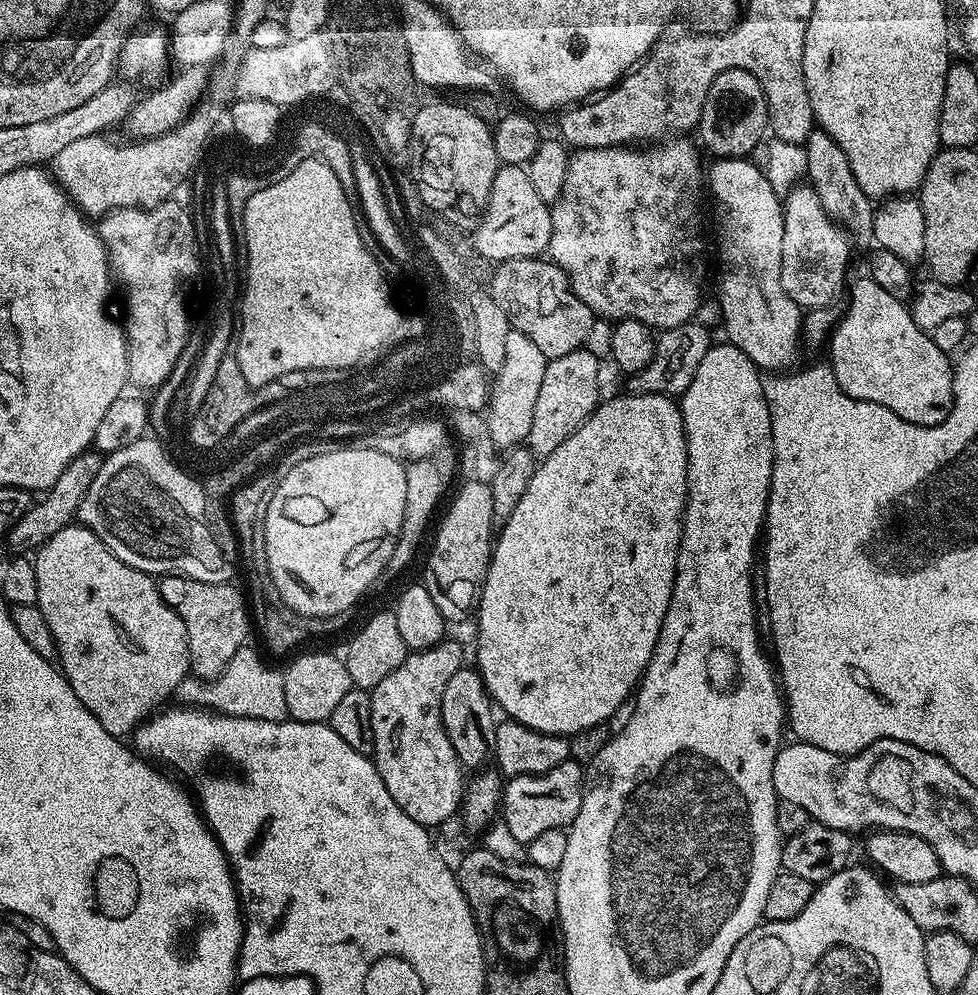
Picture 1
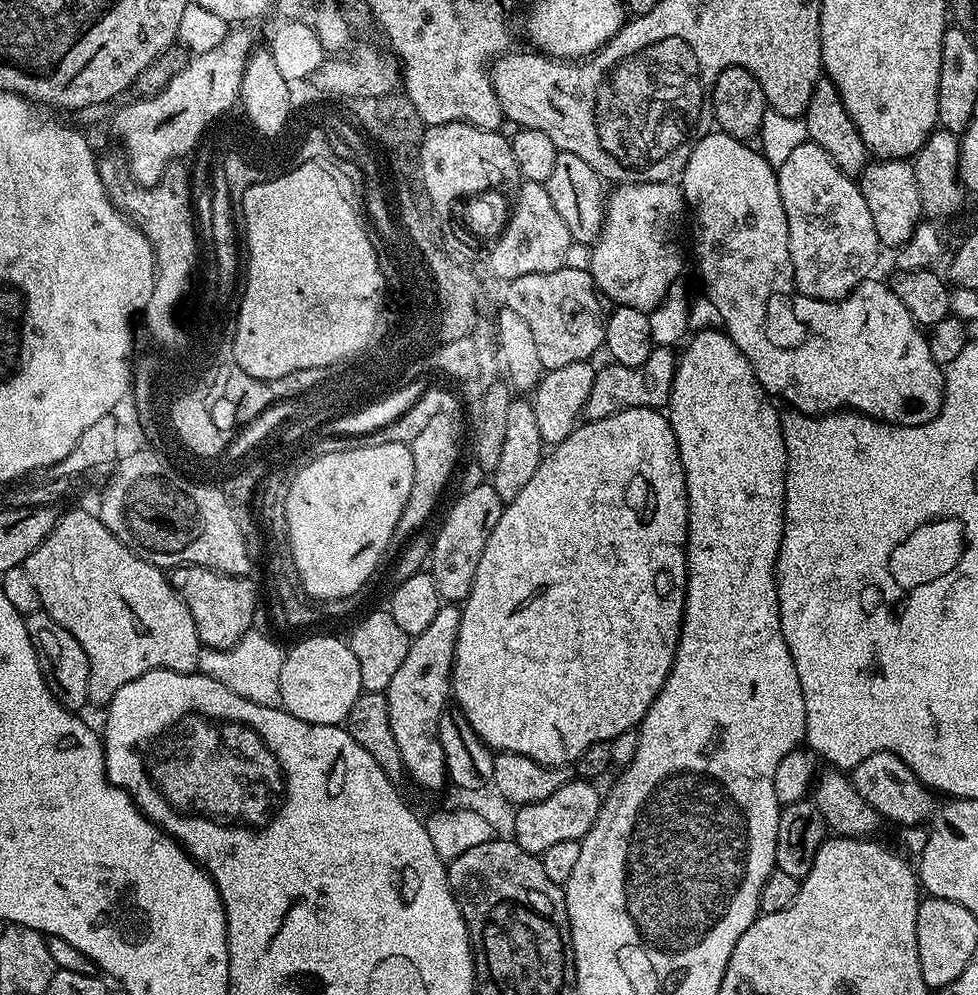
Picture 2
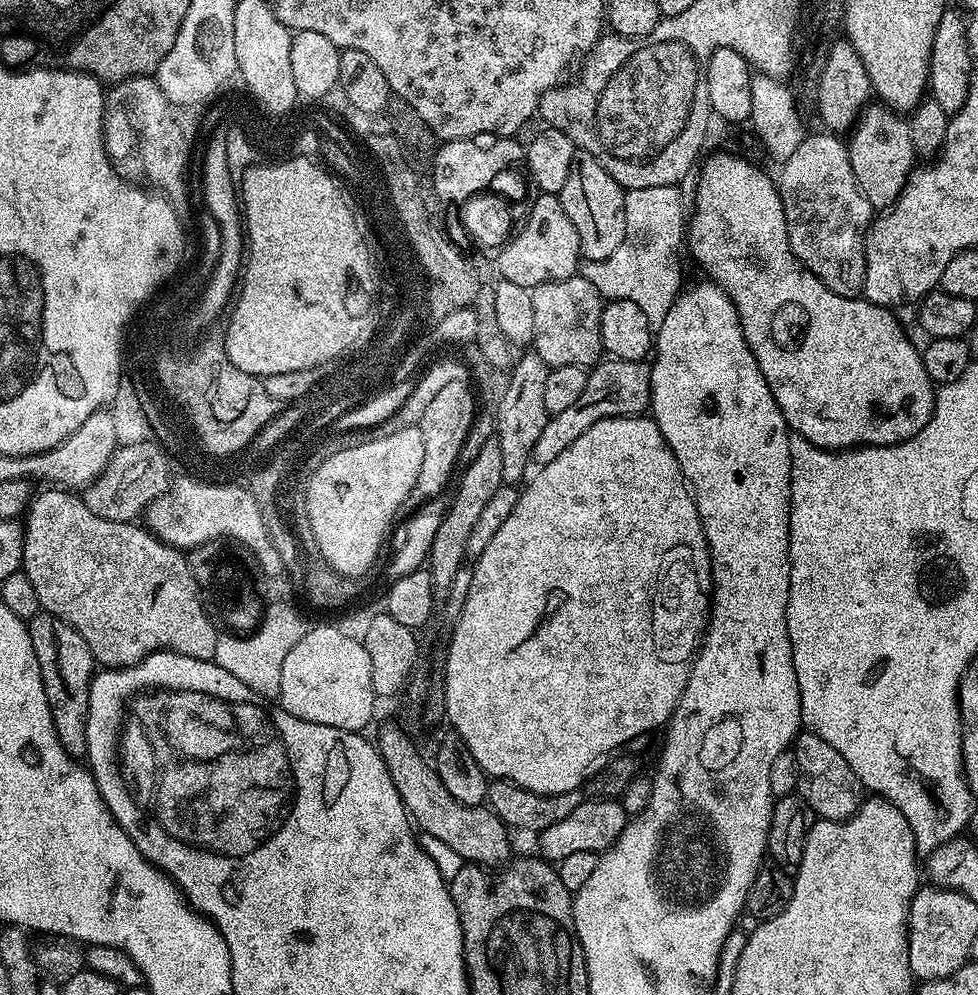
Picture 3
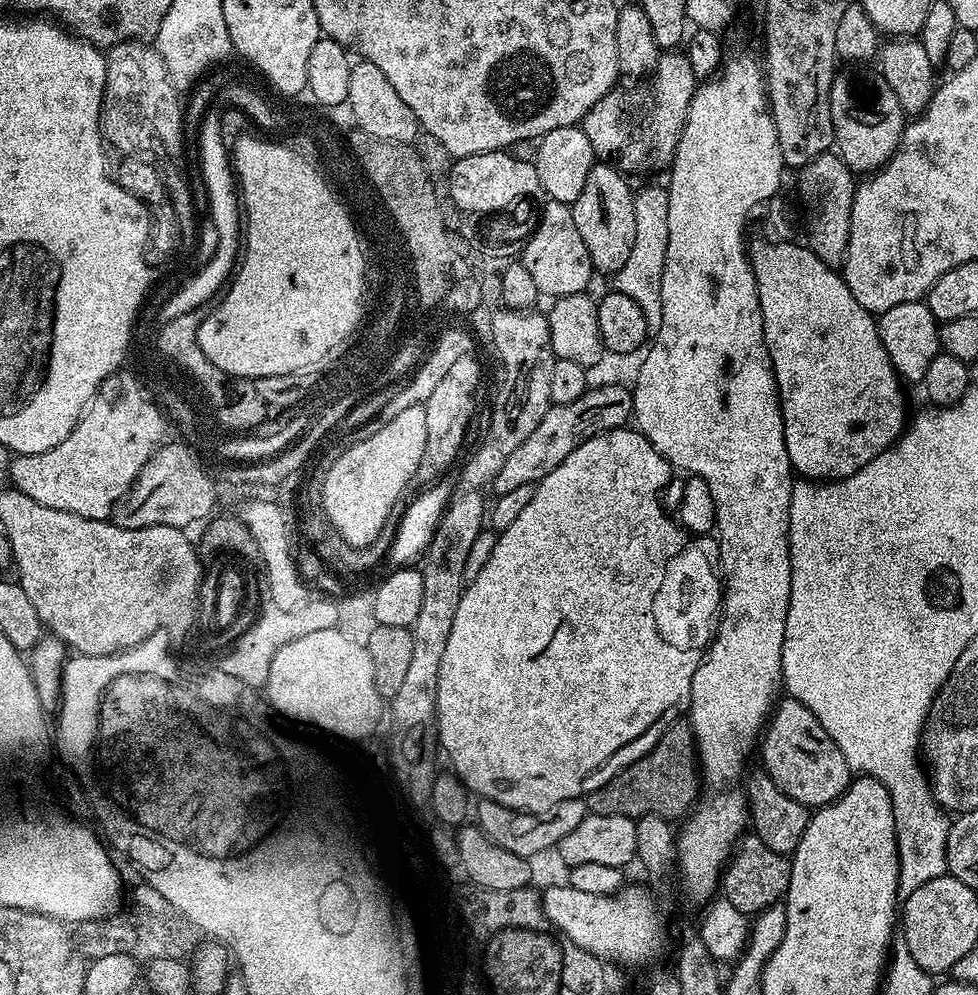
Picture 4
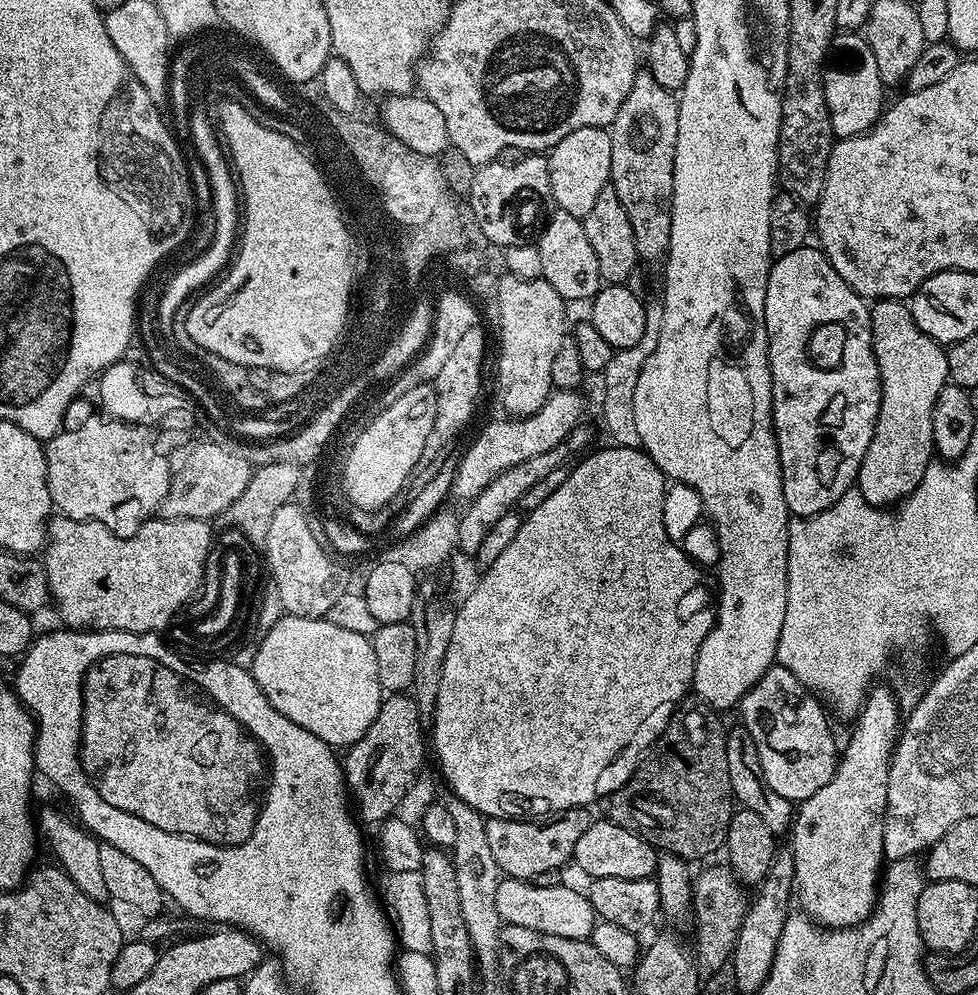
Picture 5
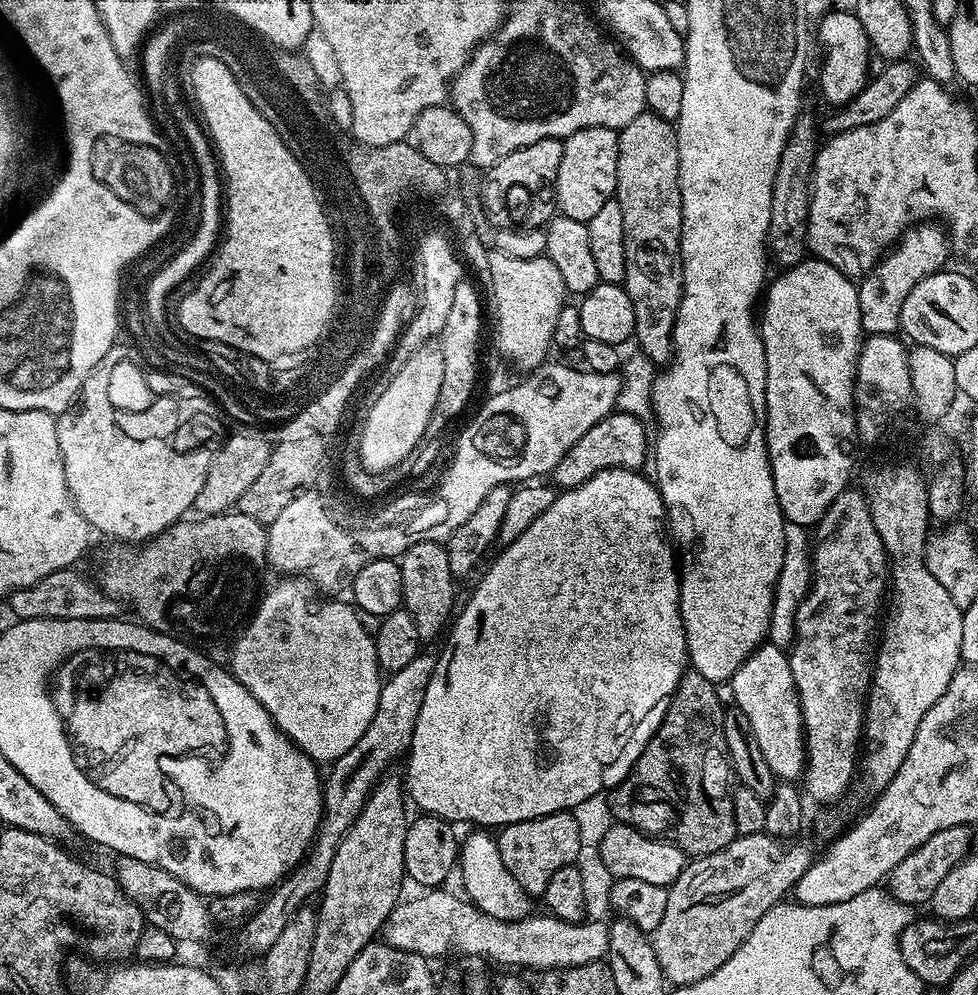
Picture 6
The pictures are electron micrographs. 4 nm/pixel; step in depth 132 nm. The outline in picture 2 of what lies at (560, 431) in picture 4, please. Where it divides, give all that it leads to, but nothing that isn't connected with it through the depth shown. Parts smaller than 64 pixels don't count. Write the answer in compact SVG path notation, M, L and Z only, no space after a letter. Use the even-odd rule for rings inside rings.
M653 347L650 358L637 368L627 368L615 362L597 371L594 386L590 386L590 398L586 398L583 419L601 420L610 418L610 414L627 408L663 409L672 396L672 383L676 373L677 353L671 347ZM673 352L673 353L672 353Z

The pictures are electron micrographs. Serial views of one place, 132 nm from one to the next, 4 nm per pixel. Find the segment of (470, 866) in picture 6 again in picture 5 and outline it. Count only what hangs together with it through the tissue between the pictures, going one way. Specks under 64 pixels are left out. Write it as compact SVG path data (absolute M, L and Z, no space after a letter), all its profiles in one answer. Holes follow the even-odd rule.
M504 878L500 881L494 902L498 905L498 914L504 924L527 928L534 926L539 932L562 938L588 940L598 923L596 911L592 908L587 895L581 889L579 892L576 888L567 888L563 882L538 888L535 883L527 880Z

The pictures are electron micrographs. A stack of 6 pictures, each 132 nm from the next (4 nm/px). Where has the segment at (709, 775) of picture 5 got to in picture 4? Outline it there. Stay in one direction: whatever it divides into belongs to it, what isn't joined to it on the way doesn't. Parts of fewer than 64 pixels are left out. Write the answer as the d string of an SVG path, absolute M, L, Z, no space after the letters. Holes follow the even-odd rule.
M691 723L672 724L660 736L660 741L649 750L645 756L637 758L633 764L628 764L617 776L612 776L605 782L604 788L608 791L608 797L604 792L596 788L590 792L590 812L594 816L631 816L639 818L646 814L658 814L669 818L683 818L691 813L698 797L702 792L702 777L698 771L698 757L696 754L696 736L692 733Z

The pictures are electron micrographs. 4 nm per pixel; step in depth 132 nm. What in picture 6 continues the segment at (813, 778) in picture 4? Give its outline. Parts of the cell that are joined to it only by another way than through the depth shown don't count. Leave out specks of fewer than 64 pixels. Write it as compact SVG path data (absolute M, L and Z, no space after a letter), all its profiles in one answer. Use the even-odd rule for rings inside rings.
M765 642L754 649L732 675L730 681L735 707L746 714L750 730L758 741L758 750L766 758L766 766L780 782L796 782L804 775L806 749L804 746L804 719L800 713L800 699L794 686L794 674L790 674L788 652Z

